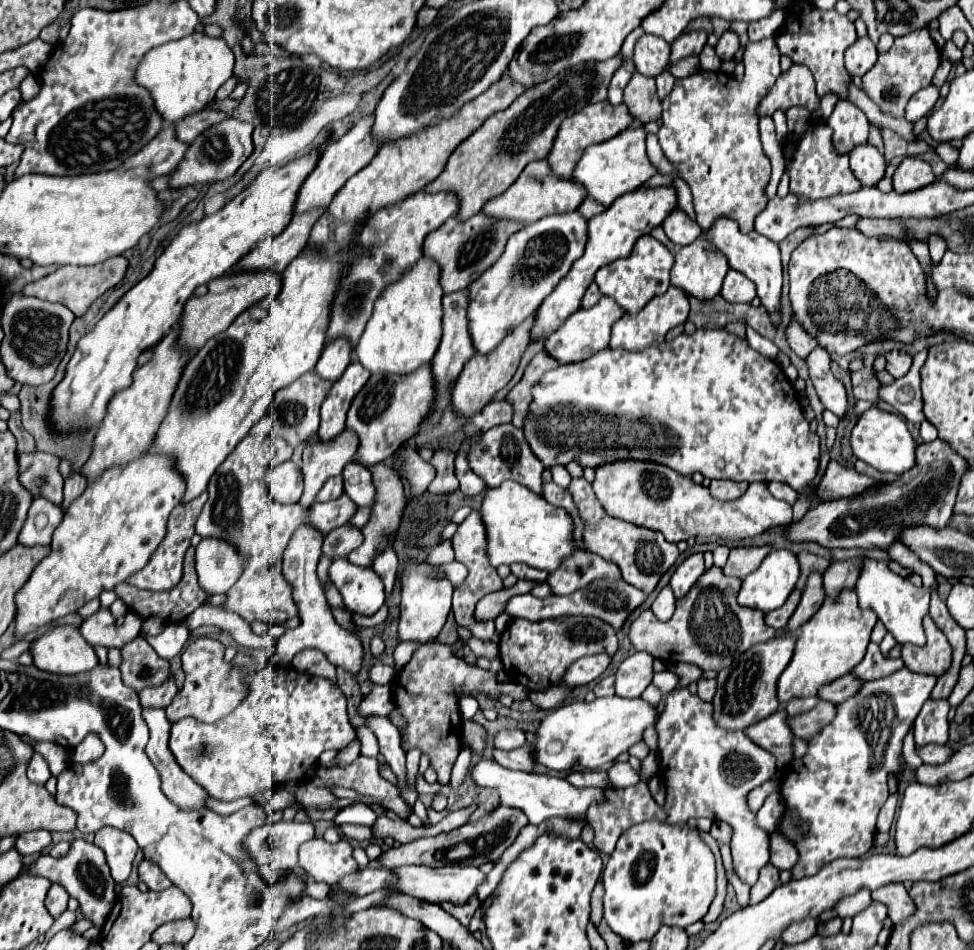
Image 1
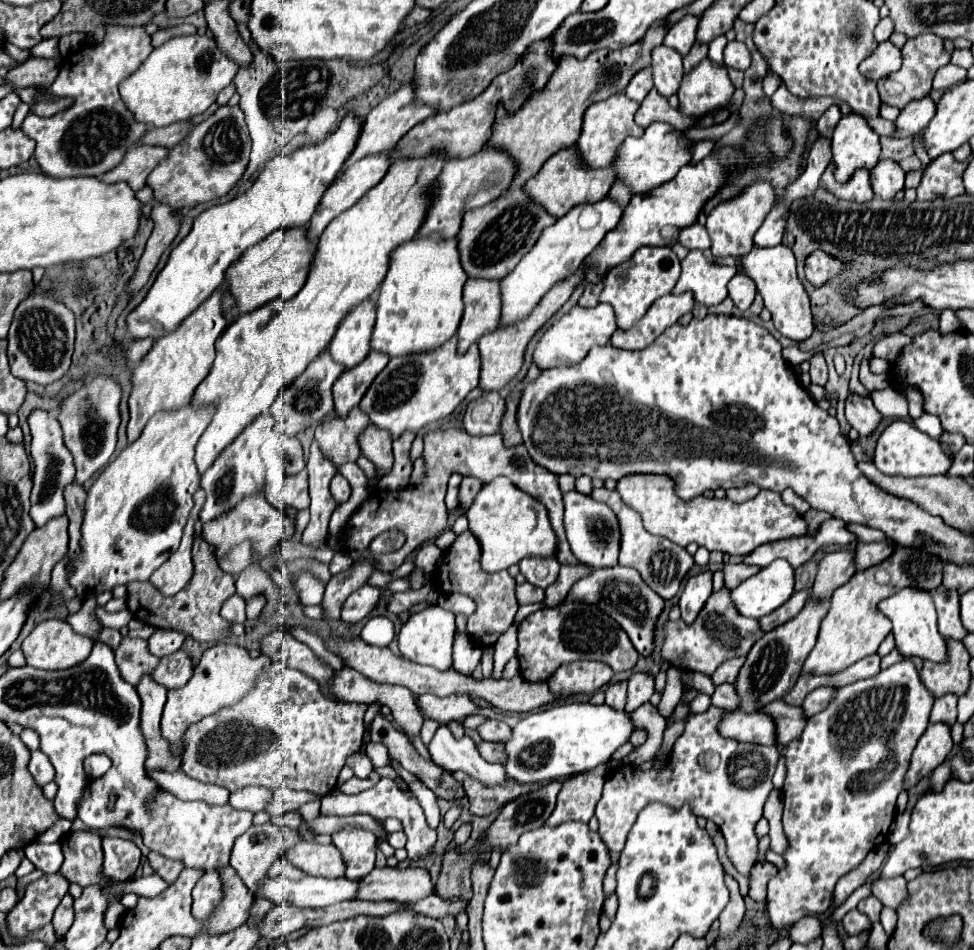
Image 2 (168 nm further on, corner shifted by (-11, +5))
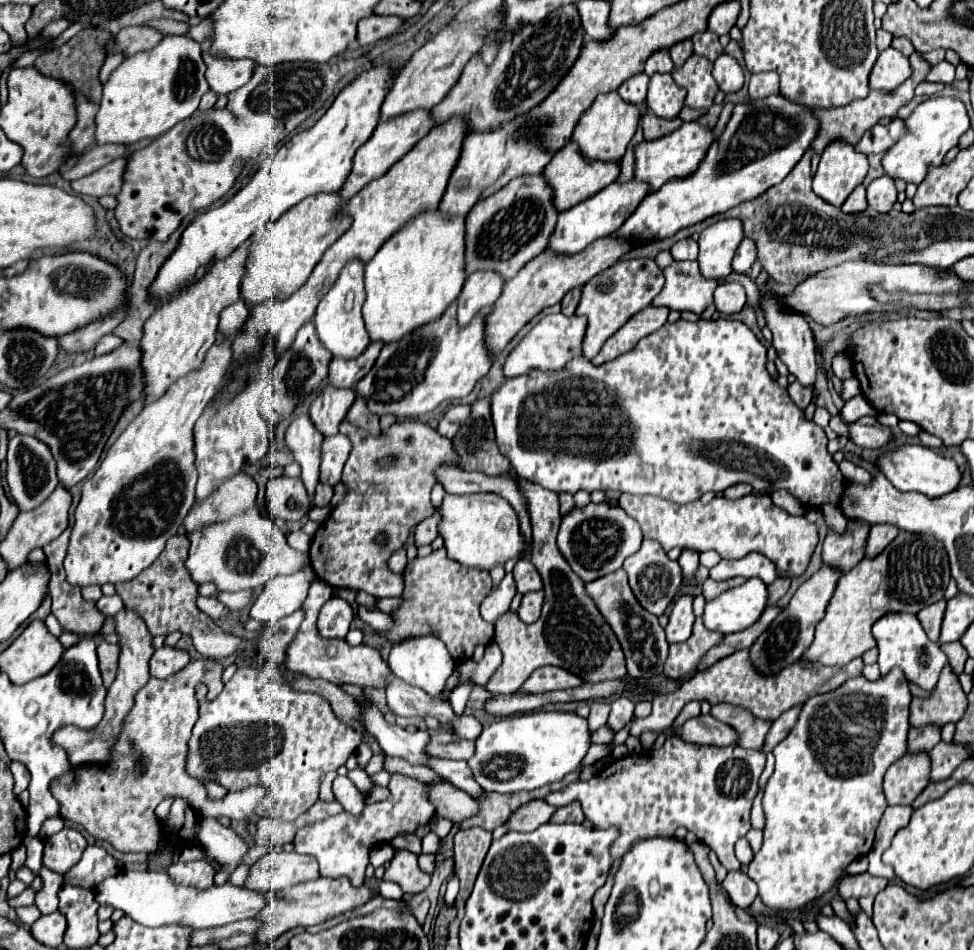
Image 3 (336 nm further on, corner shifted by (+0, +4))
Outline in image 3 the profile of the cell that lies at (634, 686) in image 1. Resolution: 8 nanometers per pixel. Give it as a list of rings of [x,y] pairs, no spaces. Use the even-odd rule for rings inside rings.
[[[619,695],[613,699],[611,703],[611,715],[609,715],[609,721],[607,725],[615,731],[619,731],[631,717],[633,717],[633,709],[635,709],[635,703],[631,699],[627,699],[625,695]]]

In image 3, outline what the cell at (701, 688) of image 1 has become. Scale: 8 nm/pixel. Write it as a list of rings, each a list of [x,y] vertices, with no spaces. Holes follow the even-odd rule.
[[[711,705],[711,715],[721,721],[731,725],[737,735],[739,747],[745,749],[763,749],[765,733],[771,729],[771,721],[761,721],[759,717],[753,717],[747,709],[741,709],[739,705]]]

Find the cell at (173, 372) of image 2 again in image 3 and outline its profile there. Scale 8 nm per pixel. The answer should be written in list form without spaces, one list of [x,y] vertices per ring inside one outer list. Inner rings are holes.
[[[249,241],[237,247],[235,253],[231,253],[231,257],[217,261],[201,281],[187,287],[169,303],[161,305],[145,323],[143,339],[139,343],[141,369],[145,381],[145,391],[143,391],[145,403],[159,399],[169,389],[169,385],[173,385],[173,381],[185,377],[193,369],[199,369],[201,363],[205,361],[205,353],[217,339],[221,309],[241,299],[239,285],[245,267],[247,245]]]

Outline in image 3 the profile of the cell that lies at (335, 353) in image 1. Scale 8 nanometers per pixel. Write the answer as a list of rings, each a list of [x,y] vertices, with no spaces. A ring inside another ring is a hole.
[[[353,259],[343,267],[339,279],[335,281],[335,285],[331,287],[327,297],[319,303],[315,319],[313,319],[321,345],[327,351],[331,351],[335,357],[343,357],[343,359],[359,357],[365,351],[365,347],[369,345],[369,335],[367,335],[367,329],[365,329],[363,313],[361,313],[363,301],[365,301],[363,263]]]

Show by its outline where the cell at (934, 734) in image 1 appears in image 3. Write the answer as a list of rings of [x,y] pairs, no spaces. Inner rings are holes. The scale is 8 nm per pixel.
[[[905,753],[885,773],[883,791],[889,805],[911,805],[929,783],[929,753]]]

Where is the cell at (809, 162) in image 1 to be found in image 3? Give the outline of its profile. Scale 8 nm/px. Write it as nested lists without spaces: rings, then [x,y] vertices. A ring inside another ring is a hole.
[[[857,185],[857,189],[853,189],[853,193],[845,199],[843,207],[841,207],[845,213],[859,213],[859,211],[865,211],[867,209],[867,199],[865,199],[865,187],[863,185]]]

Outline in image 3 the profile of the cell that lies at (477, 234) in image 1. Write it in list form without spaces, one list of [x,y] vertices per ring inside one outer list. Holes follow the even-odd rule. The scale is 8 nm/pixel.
[[[523,175],[509,181],[501,191],[479,201],[465,217],[465,273],[495,271],[505,281],[513,279],[533,257],[545,251],[557,223],[551,205],[551,189],[543,175]]]

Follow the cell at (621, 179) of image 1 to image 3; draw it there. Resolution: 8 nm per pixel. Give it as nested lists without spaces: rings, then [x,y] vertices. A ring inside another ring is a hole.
[[[683,123],[677,131],[659,137],[657,141],[641,141],[635,145],[635,181],[647,183],[651,191],[657,191],[663,183],[673,177],[687,177],[691,175],[701,159],[705,157],[709,145],[713,143],[713,131],[699,123]]]

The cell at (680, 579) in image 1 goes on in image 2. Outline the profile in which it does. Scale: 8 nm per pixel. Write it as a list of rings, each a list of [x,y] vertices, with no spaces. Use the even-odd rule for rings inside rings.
[[[702,572],[698,576],[692,576],[686,582],[684,592],[680,594],[680,612],[682,612],[682,620],[686,624],[692,624],[698,616],[698,612],[704,608],[708,596],[712,594],[712,574],[710,572]]]

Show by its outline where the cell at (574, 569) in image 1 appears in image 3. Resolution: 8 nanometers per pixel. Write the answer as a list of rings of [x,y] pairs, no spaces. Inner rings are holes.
[[[543,589],[537,591],[537,593],[529,593],[529,595],[523,595],[523,601],[521,601],[521,607],[519,607],[519,617],[521,621],[525,623],[533,623],[539,619],[541,615],[541,605],[543,605]]]

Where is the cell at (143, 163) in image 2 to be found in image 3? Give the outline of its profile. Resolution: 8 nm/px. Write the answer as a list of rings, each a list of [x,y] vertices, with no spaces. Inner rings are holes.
[[[117,159],[109,165],[97,169],[95,173],[81,177],[71,183],[73,191],[79,195],[91,195],[91,197],[103,197],[103,195],[117,195],[123,185],[123,173],[129,159]]]

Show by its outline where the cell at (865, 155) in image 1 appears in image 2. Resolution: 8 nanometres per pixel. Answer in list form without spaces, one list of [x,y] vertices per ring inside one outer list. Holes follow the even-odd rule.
[[[880,160],[876,168],[870,170],[870,180],[874,194],[882,200],[892,200],[896,192],[904,188],[904,170],[892,160]]]

